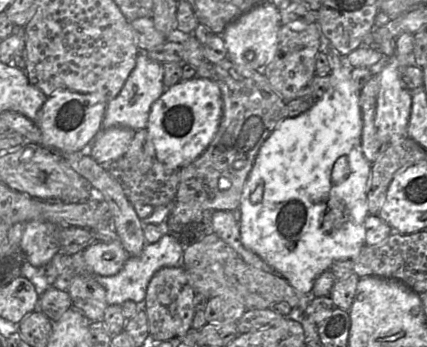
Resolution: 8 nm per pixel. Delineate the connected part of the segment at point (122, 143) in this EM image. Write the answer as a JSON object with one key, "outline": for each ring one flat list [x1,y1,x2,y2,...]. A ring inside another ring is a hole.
{"outline":[[125,126,101,129,92,141,91,157,98,164,107,166,125,155,135,134,136,130]]}

